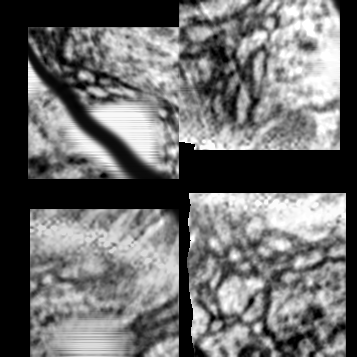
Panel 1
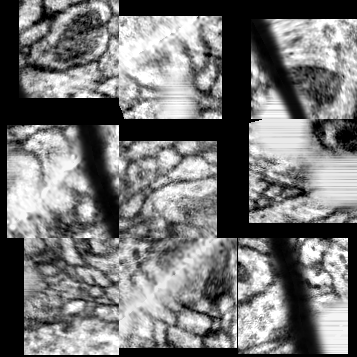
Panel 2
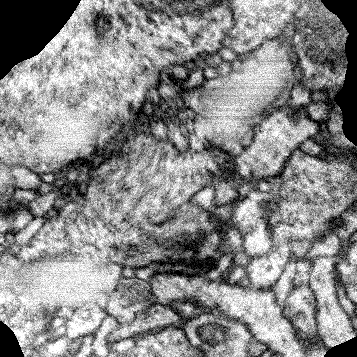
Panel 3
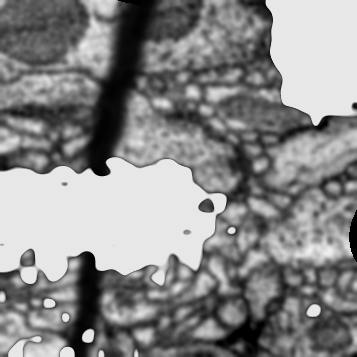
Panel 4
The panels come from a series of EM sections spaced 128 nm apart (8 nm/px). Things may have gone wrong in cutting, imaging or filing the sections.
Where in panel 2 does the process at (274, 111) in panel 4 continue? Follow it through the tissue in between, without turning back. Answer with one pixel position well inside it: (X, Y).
(161, 65)

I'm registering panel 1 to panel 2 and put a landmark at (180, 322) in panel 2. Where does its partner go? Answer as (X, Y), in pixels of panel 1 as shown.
(265, 265)

